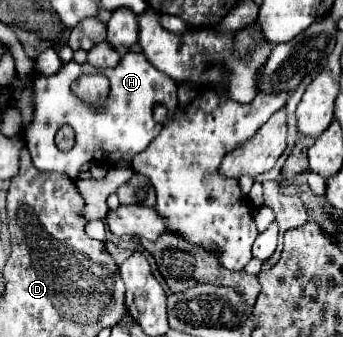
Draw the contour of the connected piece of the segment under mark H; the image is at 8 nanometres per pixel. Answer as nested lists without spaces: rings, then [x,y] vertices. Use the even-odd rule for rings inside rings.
[[[127,51],[117,67],[113,69],[95,69],[89,63],[63,63],[53,75],[37,75],[35,77],[35,125],[27,129],[27,149],[31,151],[33,165],[45,173],[63,173],[69,179],[77,179],[81,173],[81,165],[87,161],[131,161],[133,155],[147,149],[151,139],[155,139],[163,123],[153,119],[153,105],[161,103],[171,113],[177,109],[177,83],[155,69],[143,53]],[[95,73],[109,77],[111,93],[105,109],[93,109],[71,95],[71,83],[81,75]],[[61,125],[71,125],[75,129],[75,147],[69,153],[57,153],[53,145],[53,137]]]

